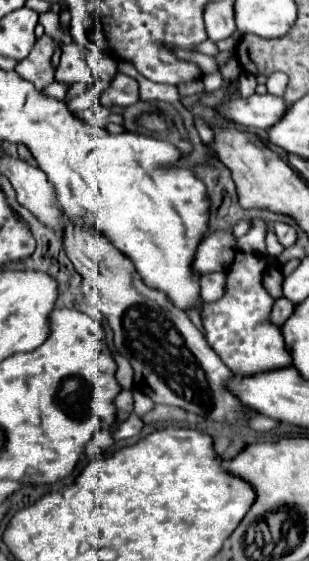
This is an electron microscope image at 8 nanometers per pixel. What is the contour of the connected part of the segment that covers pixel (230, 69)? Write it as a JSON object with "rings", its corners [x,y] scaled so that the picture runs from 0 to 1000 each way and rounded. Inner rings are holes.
{"rings":[[[751,96],[751,100],[731,107],[731,114],[712,121],[712,132],[718,132],[725,146],[764,143],[764,139],[770,139],[770,132],[783,132],[783,121],[777,121],[777,114],[770,114],[770,107],[764,107],[764,100],[757,100],[757,96]]]}

